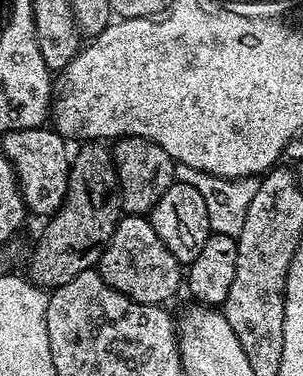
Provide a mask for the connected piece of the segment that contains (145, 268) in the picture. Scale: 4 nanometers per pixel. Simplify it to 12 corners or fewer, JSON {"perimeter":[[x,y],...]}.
{"perimeter":[[124,215],[97,270],[139,304],[166,305],[184,265],[147,216]]}

